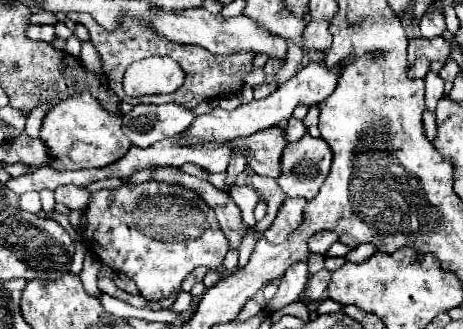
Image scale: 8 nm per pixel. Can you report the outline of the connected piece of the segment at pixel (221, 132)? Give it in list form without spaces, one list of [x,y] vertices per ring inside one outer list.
[[[324,60],[318,62],[310,62],[306,64],[300,72],[296,72],[286,84],[278,86],[278,90],[274,94],[270,94],[264,100],[252,100],[248,104],[240,104],[236,110],[222,110],[222,108],[214,108],[212,112],[198,116],[194,120],[194,124],[186,130],[186,140],[182,140],[182,144],[198,144],[198,142],[228,142],[228,140],[236,140],[242,136],[250,136],[254,132],[278,126],[282,122],[286,122],[294,108],[298,104],[308,104],[314,106],[322,100],[326,100],[338,82],[338,68],[328,70]]]

